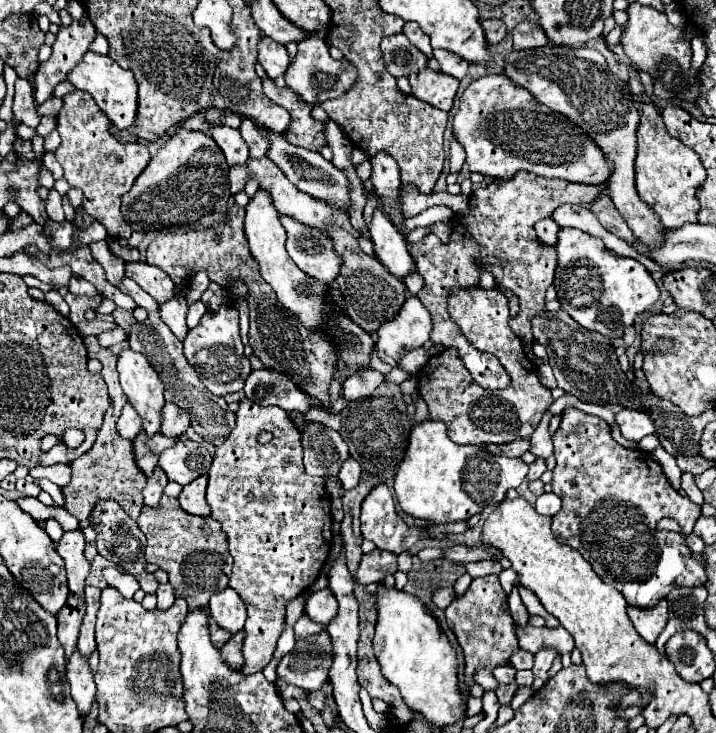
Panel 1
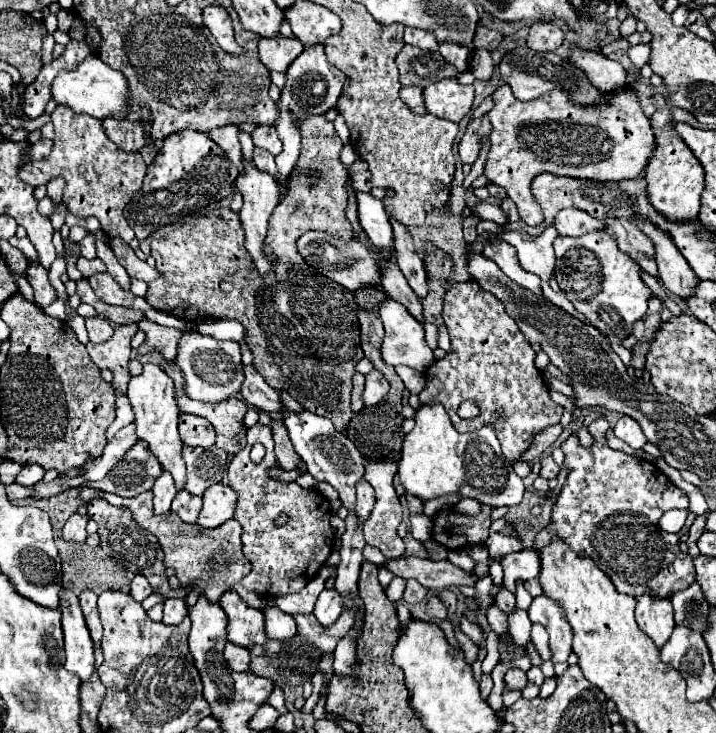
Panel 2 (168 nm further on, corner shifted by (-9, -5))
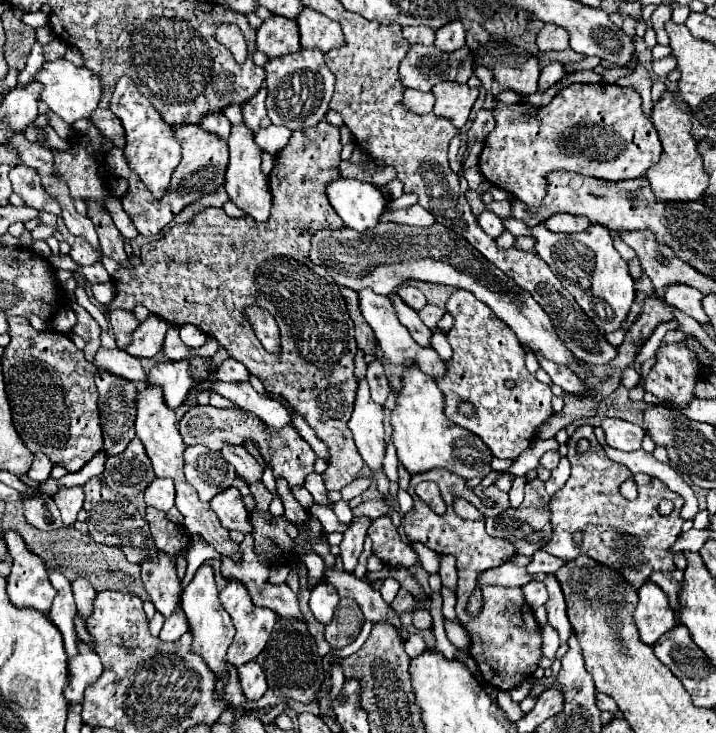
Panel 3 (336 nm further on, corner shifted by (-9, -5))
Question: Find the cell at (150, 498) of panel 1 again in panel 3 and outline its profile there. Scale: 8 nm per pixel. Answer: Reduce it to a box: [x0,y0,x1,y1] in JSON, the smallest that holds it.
[145,478,175,512]

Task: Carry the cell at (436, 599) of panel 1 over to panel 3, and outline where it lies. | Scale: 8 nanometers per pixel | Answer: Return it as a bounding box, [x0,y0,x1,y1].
[413,610,431,630]

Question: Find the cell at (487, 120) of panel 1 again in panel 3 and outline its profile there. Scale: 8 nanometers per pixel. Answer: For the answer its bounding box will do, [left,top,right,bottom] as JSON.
[479,84,661,212]

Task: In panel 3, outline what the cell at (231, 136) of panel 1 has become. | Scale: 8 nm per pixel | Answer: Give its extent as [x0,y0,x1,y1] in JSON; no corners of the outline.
[201,112,231,140]

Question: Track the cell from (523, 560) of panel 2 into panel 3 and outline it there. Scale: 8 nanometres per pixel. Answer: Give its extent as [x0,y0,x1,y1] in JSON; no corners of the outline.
[527,550,565,574]

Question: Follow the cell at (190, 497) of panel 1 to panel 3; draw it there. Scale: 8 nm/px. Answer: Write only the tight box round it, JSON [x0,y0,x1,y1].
[211,488,253,534]

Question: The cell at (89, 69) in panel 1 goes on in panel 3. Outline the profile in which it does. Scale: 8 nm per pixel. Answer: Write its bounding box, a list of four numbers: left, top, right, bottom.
[35,60,101,124]

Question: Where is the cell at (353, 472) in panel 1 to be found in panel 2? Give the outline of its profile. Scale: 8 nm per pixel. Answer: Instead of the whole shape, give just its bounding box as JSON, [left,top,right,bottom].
[355,480,373,522]

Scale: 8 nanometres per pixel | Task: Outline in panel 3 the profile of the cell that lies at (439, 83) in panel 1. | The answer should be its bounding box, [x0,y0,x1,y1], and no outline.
[433,82,479,128]

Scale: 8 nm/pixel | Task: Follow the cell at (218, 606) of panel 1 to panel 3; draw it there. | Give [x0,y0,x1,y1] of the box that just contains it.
[219,582,277,666]

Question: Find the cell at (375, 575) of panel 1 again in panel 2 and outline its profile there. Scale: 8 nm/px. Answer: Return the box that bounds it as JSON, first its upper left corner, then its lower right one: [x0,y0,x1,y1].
[383,556,475,590]

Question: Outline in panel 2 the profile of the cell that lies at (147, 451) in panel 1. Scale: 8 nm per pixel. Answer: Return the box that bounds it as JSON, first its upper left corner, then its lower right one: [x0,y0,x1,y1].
[95,440,163,498]

